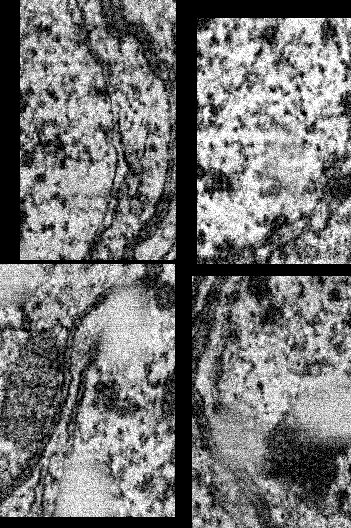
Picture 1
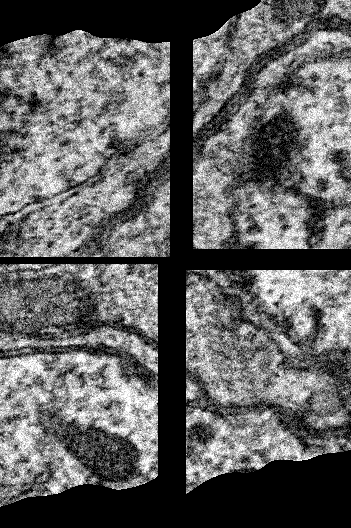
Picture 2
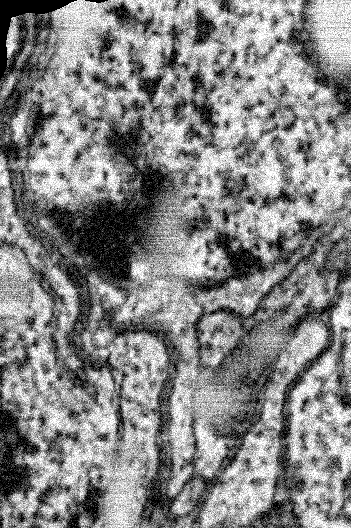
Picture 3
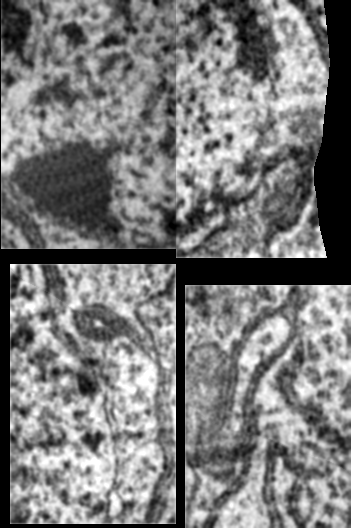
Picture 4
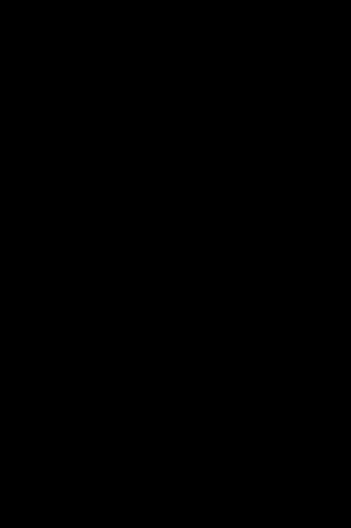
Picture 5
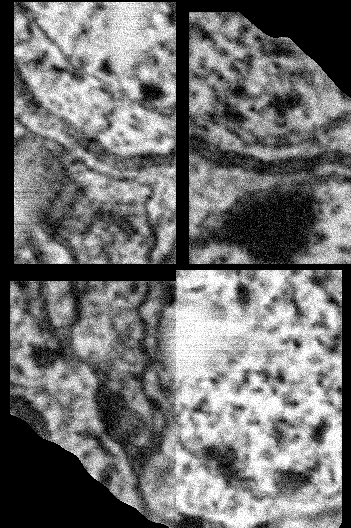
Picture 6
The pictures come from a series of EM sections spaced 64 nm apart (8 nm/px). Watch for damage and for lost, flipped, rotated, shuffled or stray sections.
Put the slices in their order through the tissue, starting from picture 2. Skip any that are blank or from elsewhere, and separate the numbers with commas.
2, 1, 6, 4, 3

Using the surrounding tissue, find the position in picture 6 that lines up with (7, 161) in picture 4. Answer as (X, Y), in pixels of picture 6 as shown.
(331, 193)

